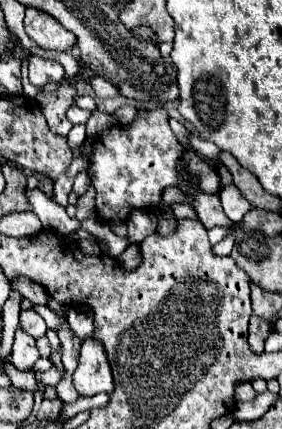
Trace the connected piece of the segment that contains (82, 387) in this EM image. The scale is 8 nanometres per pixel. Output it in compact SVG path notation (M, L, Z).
M92 338L82 342L80 362L74 372L74 388L84 398L100 394L100 392L112 394L114 390L112 370L106 360L106 352Z

